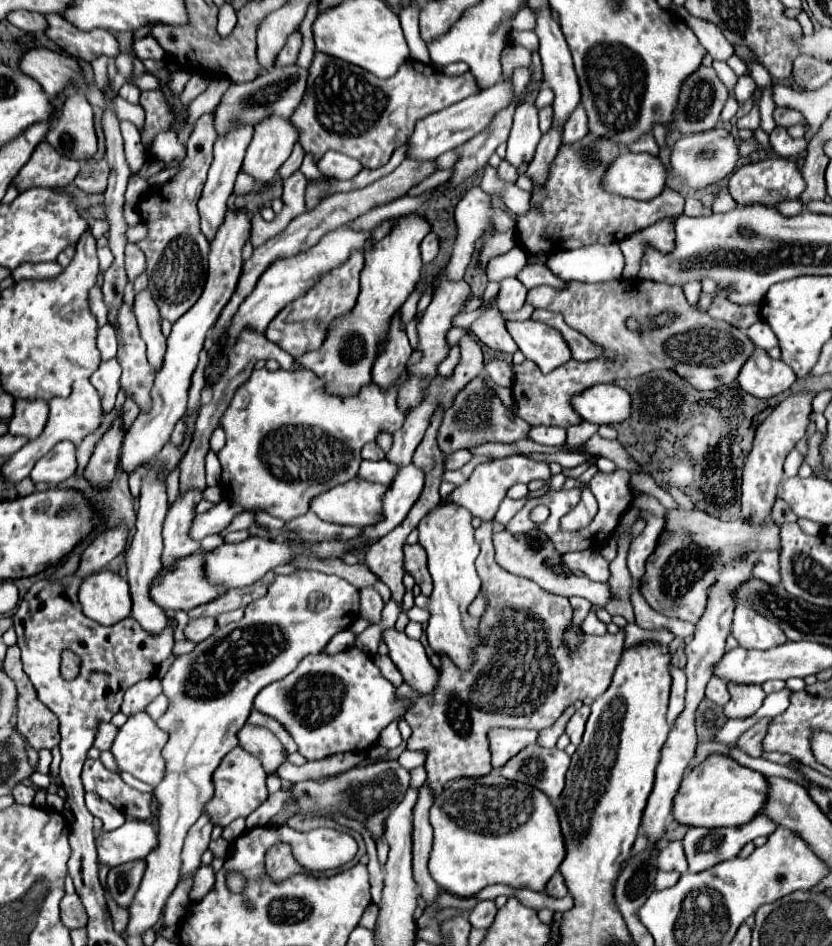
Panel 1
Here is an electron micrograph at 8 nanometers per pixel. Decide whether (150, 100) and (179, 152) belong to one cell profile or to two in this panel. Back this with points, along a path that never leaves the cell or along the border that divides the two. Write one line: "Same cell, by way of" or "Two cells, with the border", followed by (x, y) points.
Two cells, with the border (149, 156), (152, 152), (152, 143), (154, 142), (154, 139), (157, 137), (157, 134), (161, 133), (162, 131), (172, 129)

